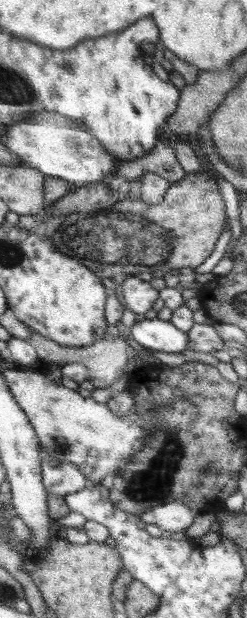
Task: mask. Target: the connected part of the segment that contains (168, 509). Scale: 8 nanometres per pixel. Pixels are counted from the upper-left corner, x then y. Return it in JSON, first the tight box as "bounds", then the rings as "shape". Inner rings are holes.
{"bounds":[140,502,196,534],"shape":[[[168,502],[148,509],[140,517],[148,524],[156,524],[167,534],[184,532],[194,522],[195,516],[196,512],[190,510],[184,503]]]}

